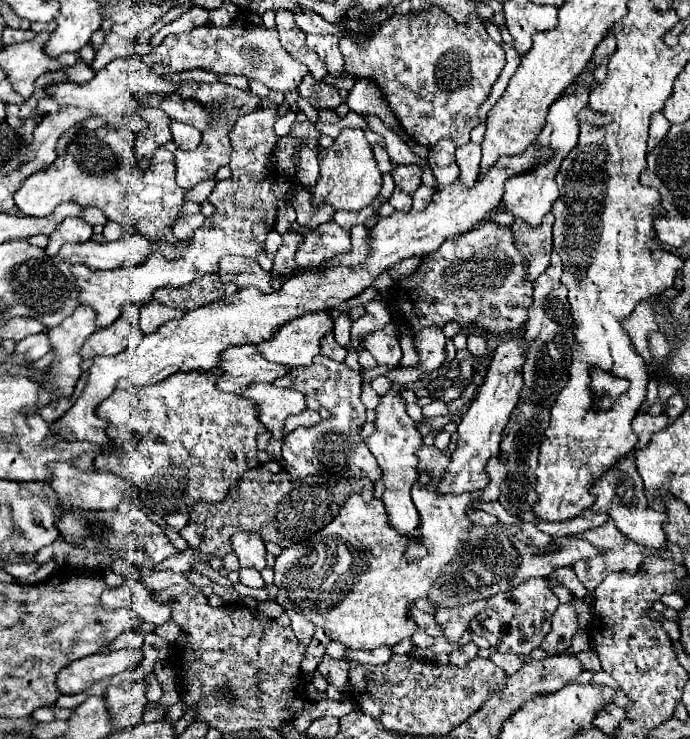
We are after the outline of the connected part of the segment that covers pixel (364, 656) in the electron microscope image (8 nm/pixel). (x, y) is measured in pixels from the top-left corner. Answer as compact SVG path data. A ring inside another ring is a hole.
M379 646L371 652L363 652L363 650L355 650L355 652L349 652L343 656L343 660L355 660L355 662L361 662L361 664L385 664L387 660L391 658L391 648L389 646Z

